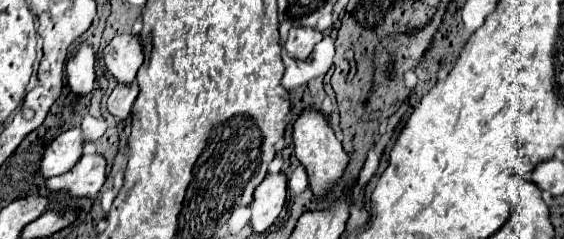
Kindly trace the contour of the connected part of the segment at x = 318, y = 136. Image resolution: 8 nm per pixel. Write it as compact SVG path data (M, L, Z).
M316 109L304 111L300 115L300 119L294 123L294 149L296 149L298 161L304 165L306 173L310 177L310 189L314 191L314 195L318 199L330 195L334 191L334 185L344 175L344 169L348 165L348 155L344 153L340 141L336 139L336 135L330 129L330 125L326 123L326 119Z

